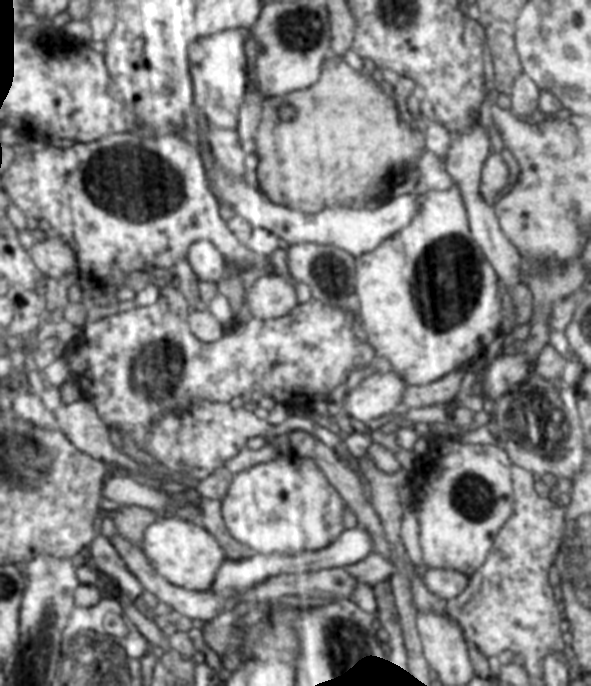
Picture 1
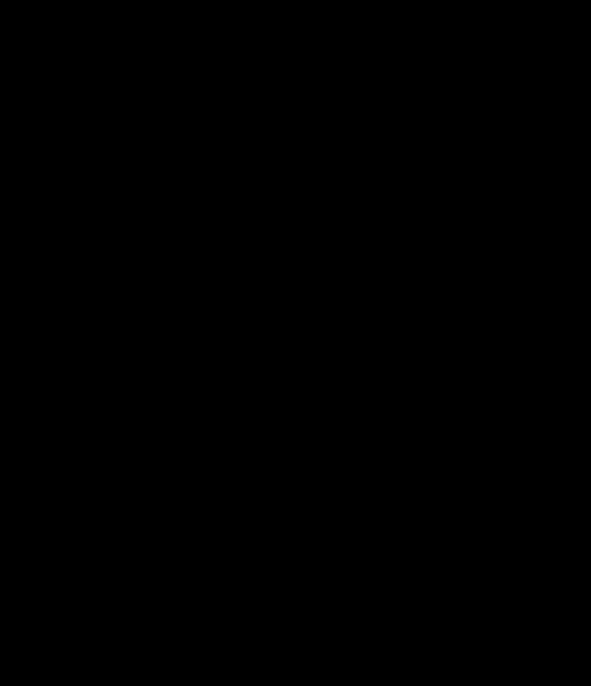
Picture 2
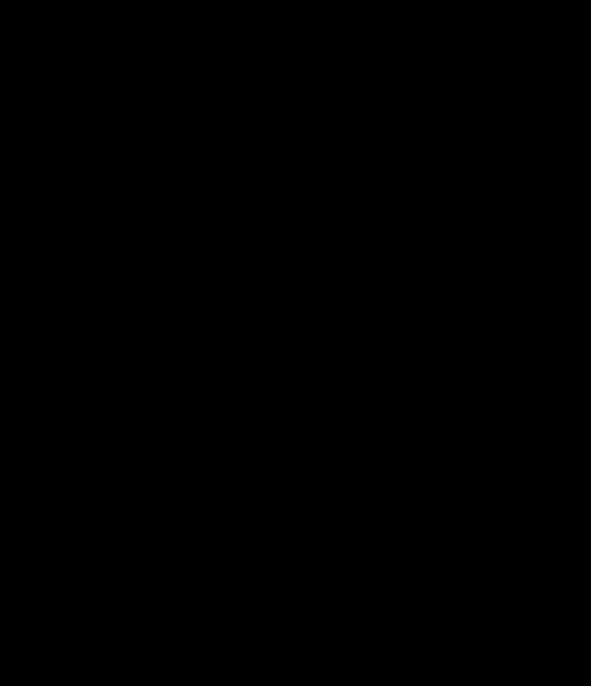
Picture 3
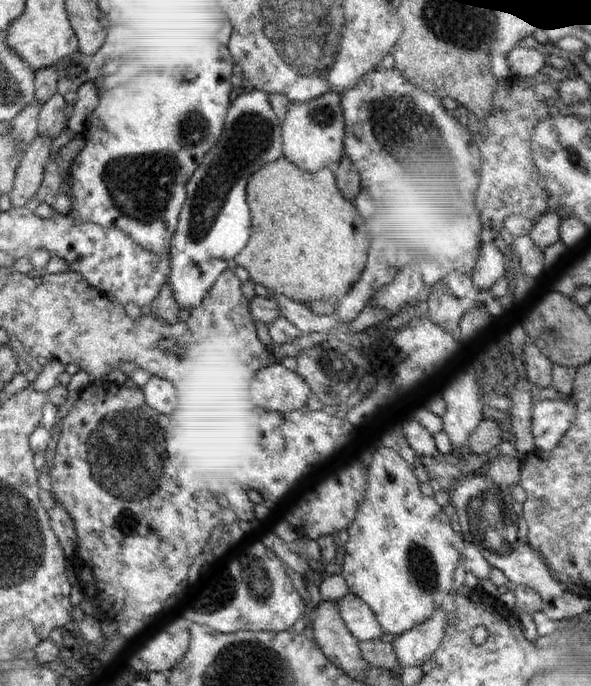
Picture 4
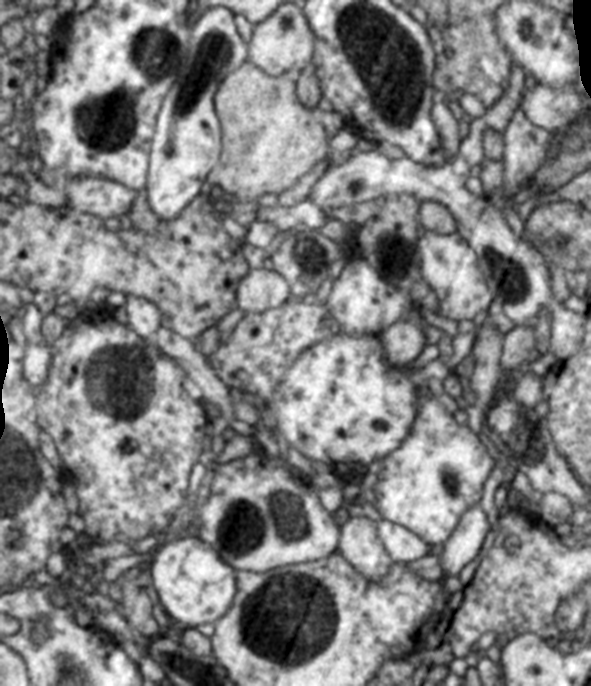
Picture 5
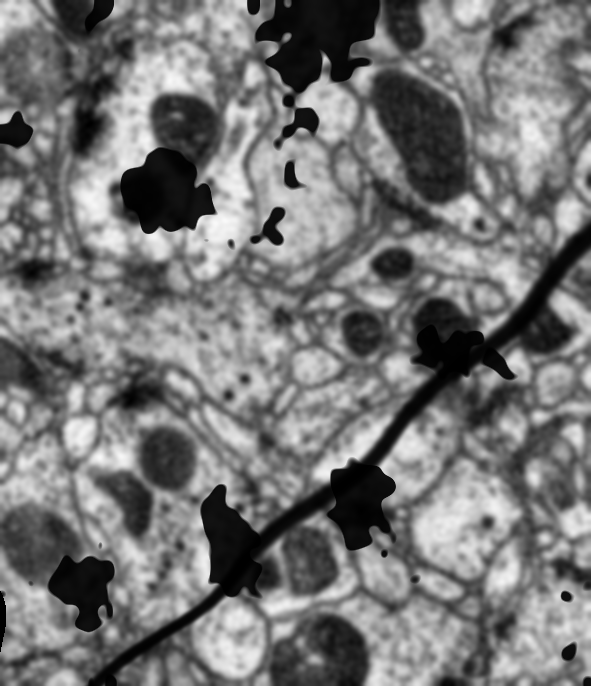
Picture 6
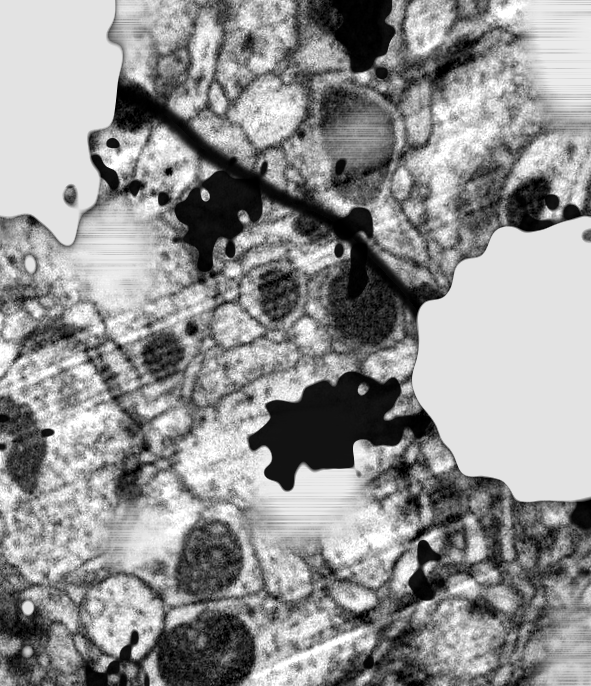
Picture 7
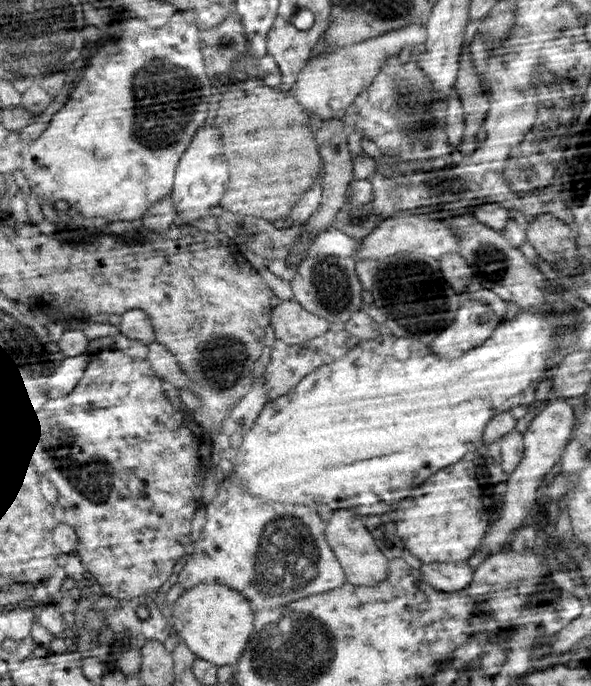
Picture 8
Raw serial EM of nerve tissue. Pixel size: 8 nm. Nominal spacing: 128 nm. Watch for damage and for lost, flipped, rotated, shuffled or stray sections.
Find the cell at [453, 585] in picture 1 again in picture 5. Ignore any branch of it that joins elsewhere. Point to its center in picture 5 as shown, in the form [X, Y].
[466, 544]

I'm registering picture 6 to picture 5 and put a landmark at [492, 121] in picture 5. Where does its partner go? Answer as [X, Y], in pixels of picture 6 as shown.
[540, 193]

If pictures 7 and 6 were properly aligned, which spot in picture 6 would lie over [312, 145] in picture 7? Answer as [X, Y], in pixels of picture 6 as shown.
[380, 143]

